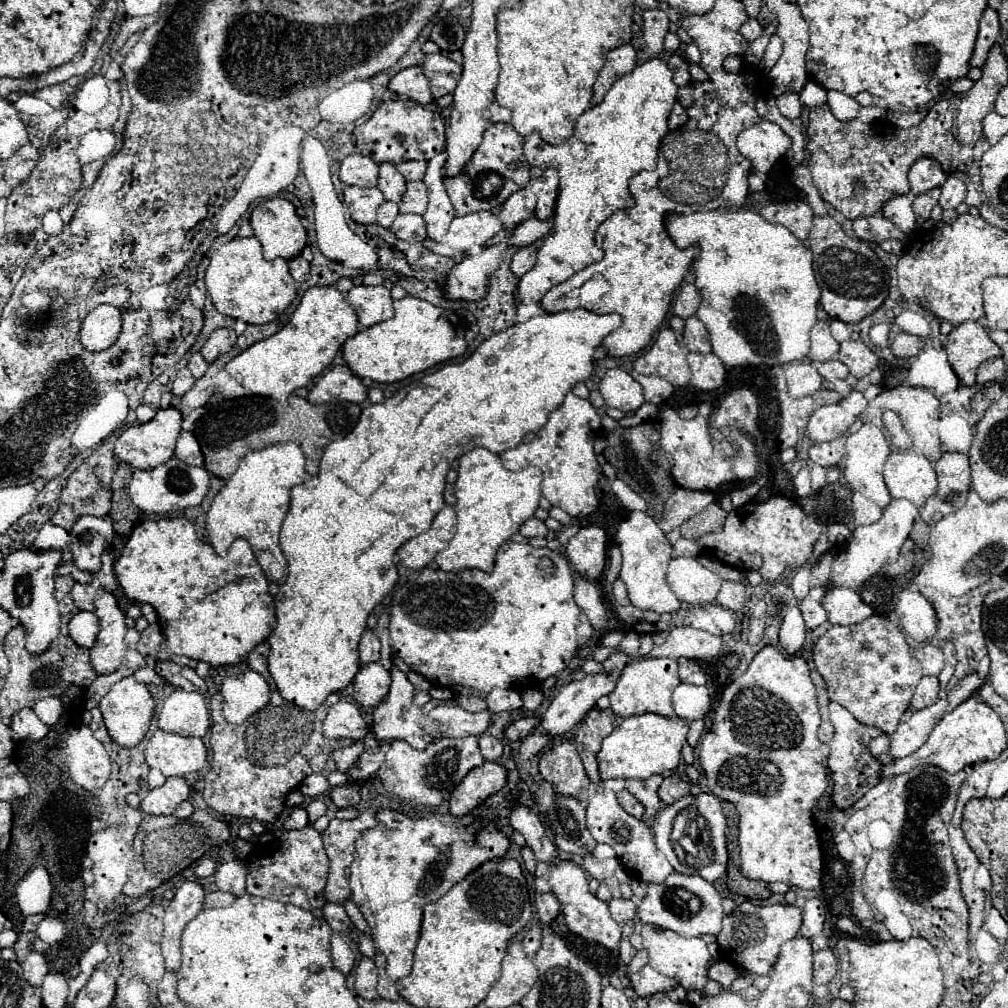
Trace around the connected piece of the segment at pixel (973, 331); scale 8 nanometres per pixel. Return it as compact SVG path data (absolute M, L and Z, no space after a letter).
M963 321L947 335L949 361L965 385L975 385L977 367L989 357L1001 357L1001 347L977 321Z

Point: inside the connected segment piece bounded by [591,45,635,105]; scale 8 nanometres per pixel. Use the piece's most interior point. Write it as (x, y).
(621, 60)

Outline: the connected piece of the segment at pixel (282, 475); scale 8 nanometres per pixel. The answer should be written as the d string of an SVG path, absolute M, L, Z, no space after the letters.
M295 443L269 445L265 449L247 453L241 459L239 469L231 475L231 479L219 491L219 495L213 499L207 511L205 529L215 553L225 555L235 539L247 539L265 575L271 581L277 581L269 567L273 563L287 567L287 559L279 547L279 531L289 511L289 491L293 485L303 483L303 479L305 479L305 457Z

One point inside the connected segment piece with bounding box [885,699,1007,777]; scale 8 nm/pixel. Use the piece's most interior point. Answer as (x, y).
(971, 733)

